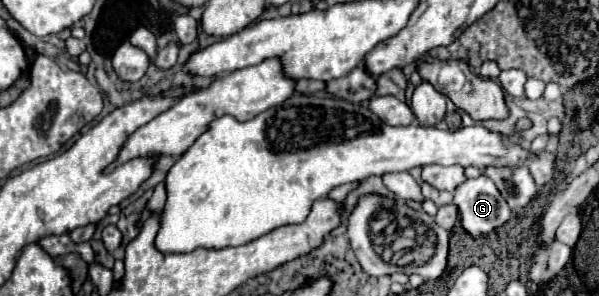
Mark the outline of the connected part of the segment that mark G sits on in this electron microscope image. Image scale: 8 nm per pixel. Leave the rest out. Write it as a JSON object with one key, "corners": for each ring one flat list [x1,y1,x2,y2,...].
{"corners":[[487,176,463,182,455,190,455,204,459,206,461,224,471,236,493,232,513,214,493,180]]}

